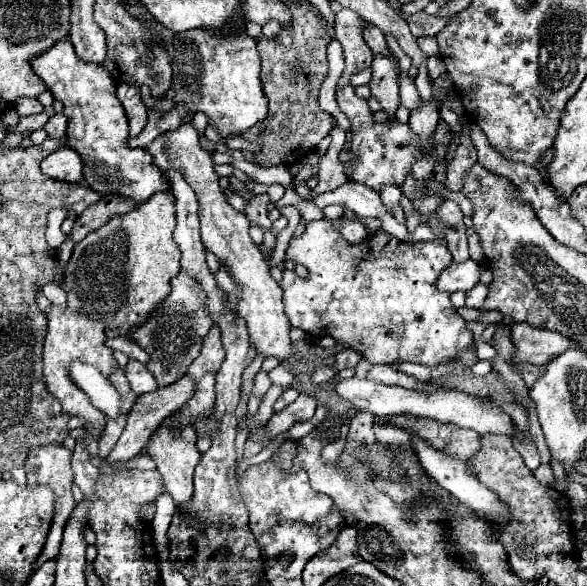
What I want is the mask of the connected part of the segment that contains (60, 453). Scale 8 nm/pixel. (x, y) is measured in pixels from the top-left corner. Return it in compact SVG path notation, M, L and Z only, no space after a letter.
M50 444L50 446L38 446L34 450L30 450L28 454L28 460L26 460L26 474L28 474L28 486L50 486L52 492L54 492L54 520L52 520L52 526L50 526L50 532L48 532L48 538L46 538L46 544L42 548L42 554L38 556L38 560L34 562L34 568L42 566L42 562L46 560L52 560L58 556L60 552L60 544L62 544L62 534L64 534L64 526L66 522L70 520L70 514L76 506L74 502L74 496L72 496L72 468L70 468L70 450L64 448L64 446L56 446L56 444Z

